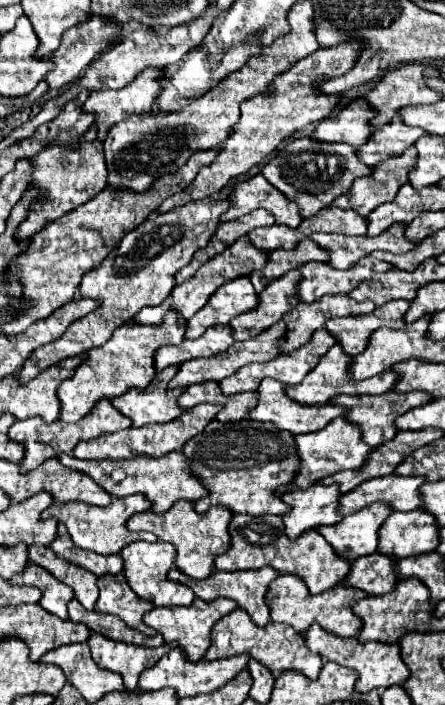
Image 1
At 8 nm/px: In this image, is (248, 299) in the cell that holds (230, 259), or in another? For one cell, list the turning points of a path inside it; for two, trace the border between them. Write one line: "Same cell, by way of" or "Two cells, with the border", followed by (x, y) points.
Two cells, with the border (186, 321), (190, 320), (197, 312), (200, 312), (201, 308), (208, 304), (209, 298), (223, 284), (248, 276)

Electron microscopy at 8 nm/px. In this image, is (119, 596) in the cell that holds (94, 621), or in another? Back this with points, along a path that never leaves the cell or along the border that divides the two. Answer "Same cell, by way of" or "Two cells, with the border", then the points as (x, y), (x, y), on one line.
Two cells, with the border (94, 611), (118, 616), (125, 624), (142, 632), (145, 636), (153, 637), (158, 633)

